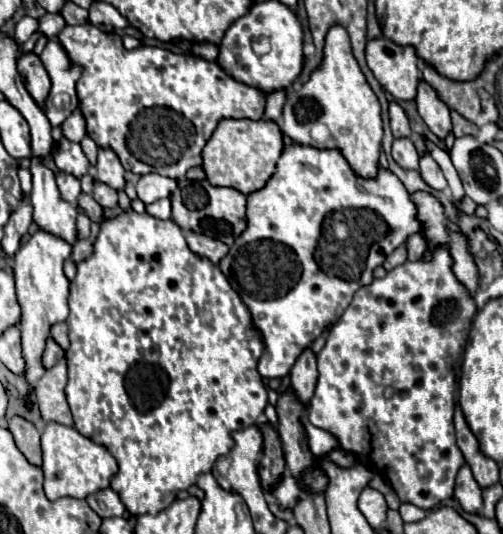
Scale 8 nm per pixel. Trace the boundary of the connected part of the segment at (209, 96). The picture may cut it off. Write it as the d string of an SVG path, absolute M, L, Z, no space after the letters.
M81 24L81 26L65 26L63 32L57 36L57 40L61 42L61 46L67 50L69 58L77 64L83 66L83 74L77 82L77 96L79 96L79 106L83 110L83 116L87 120L87 130L91 132L93 140L97 142L97 146L109 146L117 152L121 164L125 170L133 172L133 174L149 174L149 172L155 172L155 174L161 174L161 176L169 176L169 178L183 178L185 172L193 166L201 166L201 150L203 146L207 144L207 140L211 138L213 130L217 128L217 124L223 120L223 118L247 118L247 120L261 120L263 118L263 112L265 112L265 92L261 92L259 88L255 86L249 86L249 84L243 84L243 82L237 82L235 78L231 78L229 74L225 74L225 70L217 64L217 62L207 62L203 58L197 58L193 54L175 54L171 50L163 50L163 48L151 48L151 46L141 46L141 48L135 48L135 50L125 50L123 44L121 44L121 38L117 34L105 34L101 32L97 26L93 24Z

